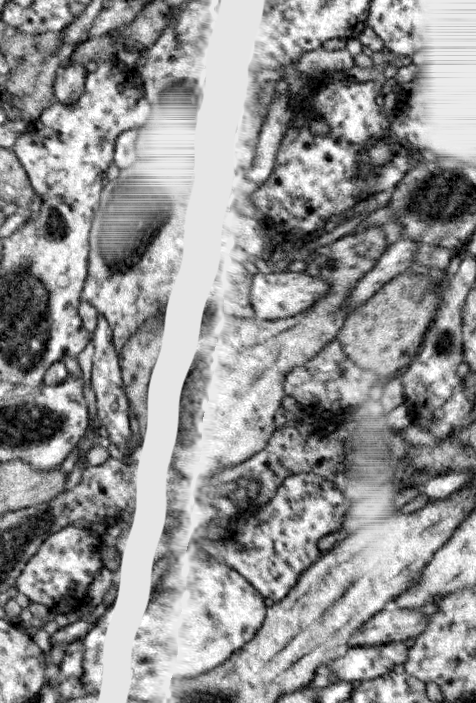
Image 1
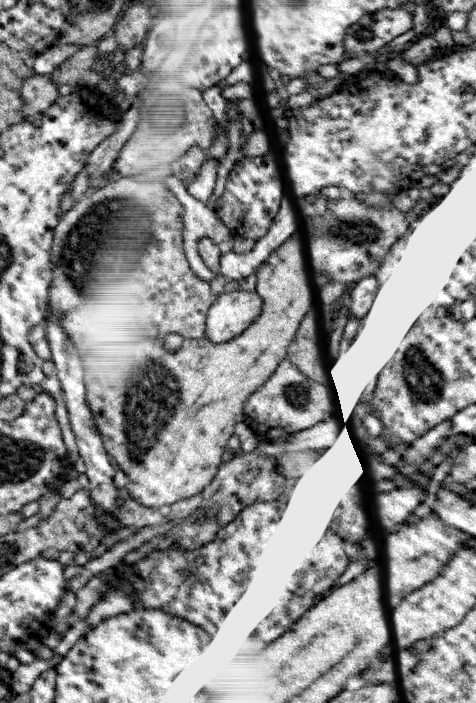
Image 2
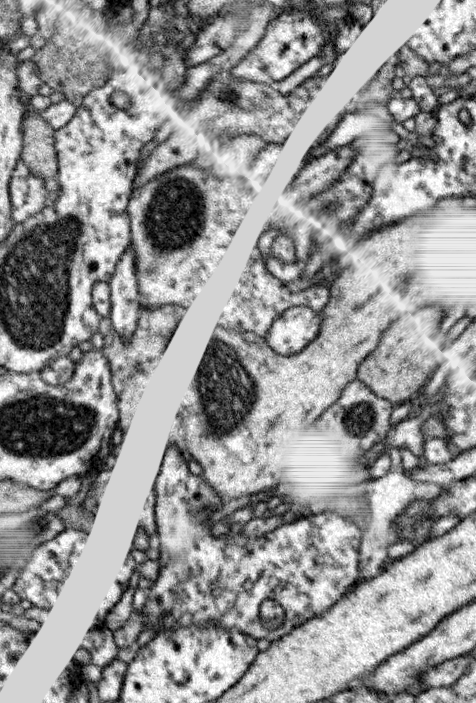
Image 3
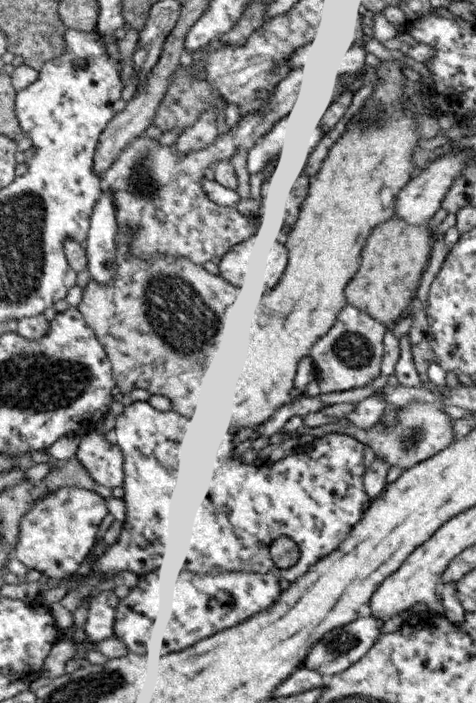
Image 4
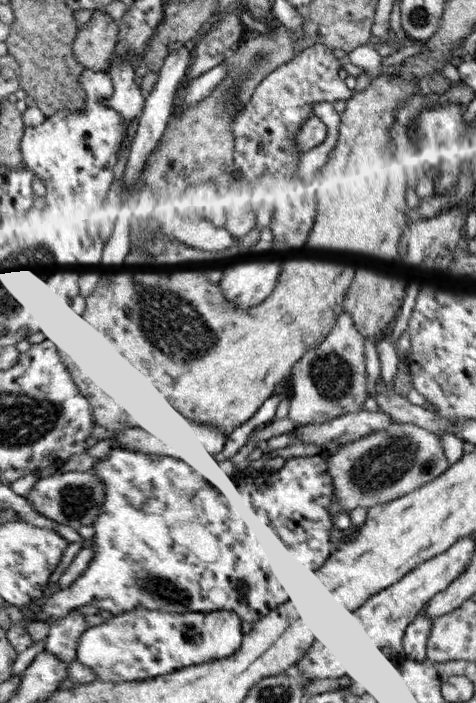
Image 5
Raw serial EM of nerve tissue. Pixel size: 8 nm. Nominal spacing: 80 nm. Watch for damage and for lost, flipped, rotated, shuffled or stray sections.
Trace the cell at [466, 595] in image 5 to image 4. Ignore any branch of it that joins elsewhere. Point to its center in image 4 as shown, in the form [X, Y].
[470, 559]

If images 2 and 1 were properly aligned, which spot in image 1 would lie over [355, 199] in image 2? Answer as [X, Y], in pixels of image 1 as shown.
[462, 170]

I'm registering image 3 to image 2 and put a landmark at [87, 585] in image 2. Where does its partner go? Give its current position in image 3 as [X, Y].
[154, 582]

